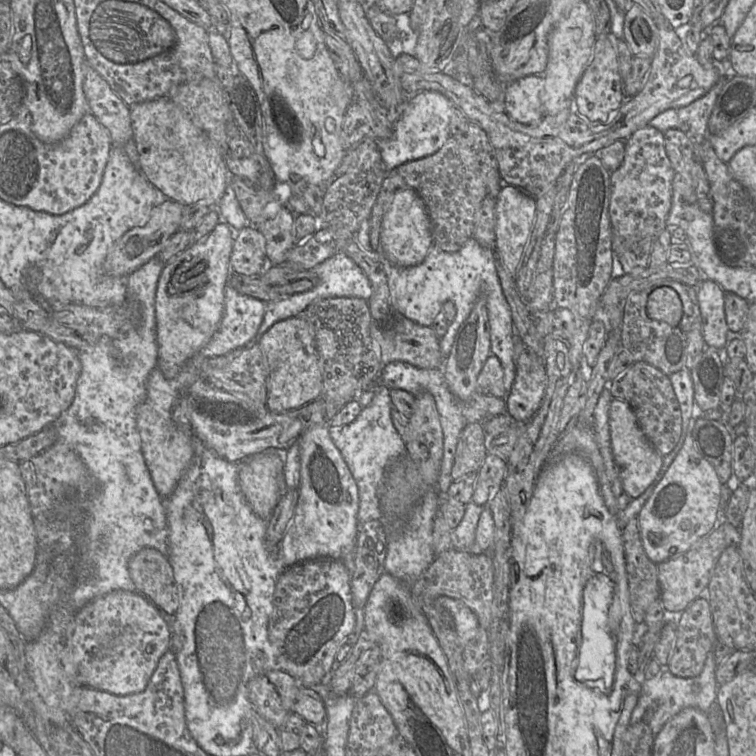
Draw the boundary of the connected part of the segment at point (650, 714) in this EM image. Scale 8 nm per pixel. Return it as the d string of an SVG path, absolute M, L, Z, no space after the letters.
M713 650L709 654L701 674L694 678L682 678L664 670L658 676L643 682L639 700L631 715L631 724L647 723L656 736L666 723L686 708L707 712L716 702L719 684L716 679L716 662Z

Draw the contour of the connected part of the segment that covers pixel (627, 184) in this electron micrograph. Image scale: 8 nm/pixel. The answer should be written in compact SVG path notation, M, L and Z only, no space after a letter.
M647 125L634 132L624 141L625 155L620 167L611 172L611 195L609 215L613 236L624 239L656 238L667 228L666 219L672 204L672 183L674 168L665 150L664 135L655 127Z

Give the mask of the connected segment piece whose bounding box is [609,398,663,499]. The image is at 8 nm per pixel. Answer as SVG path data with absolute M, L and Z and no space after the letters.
M612 399L609 409L609 427L611 449L623 489L631 499L635 499L656 479L663 464L663 456L647 440L631 406L624 400Z

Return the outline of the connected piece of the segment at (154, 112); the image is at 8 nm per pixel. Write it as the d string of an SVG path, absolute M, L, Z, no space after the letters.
M167 98L141 102L129 107L133 141L138 152L141 173L148 182L165 197L177 203L185 206L202 204L215 209L232 178L219 147L182 108Z

